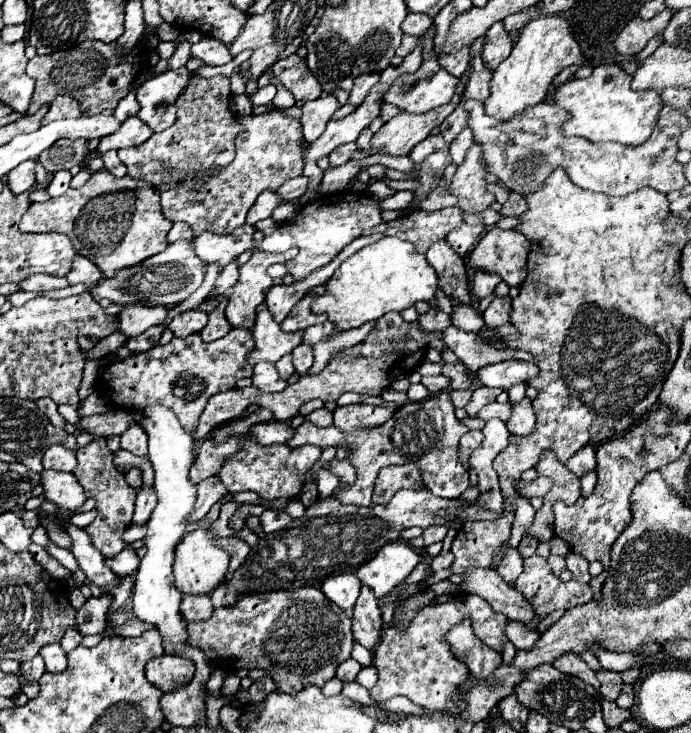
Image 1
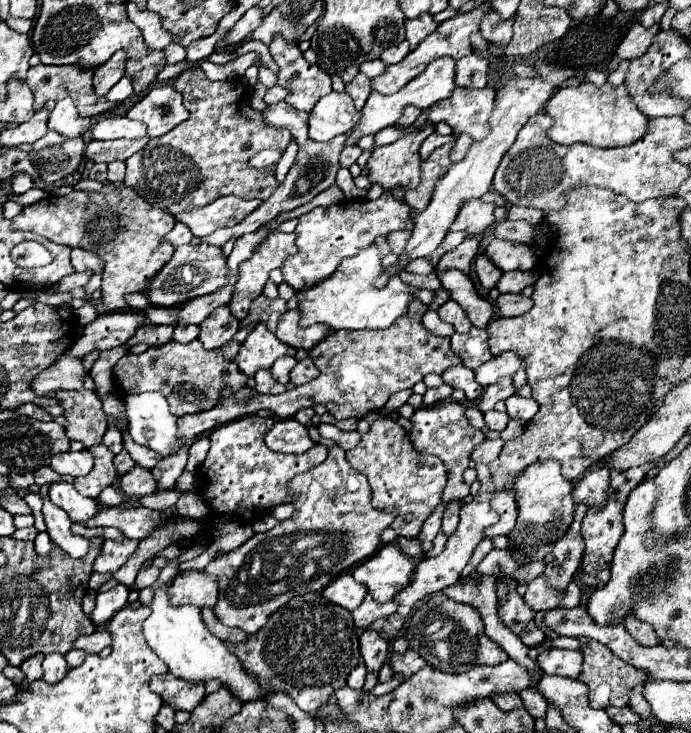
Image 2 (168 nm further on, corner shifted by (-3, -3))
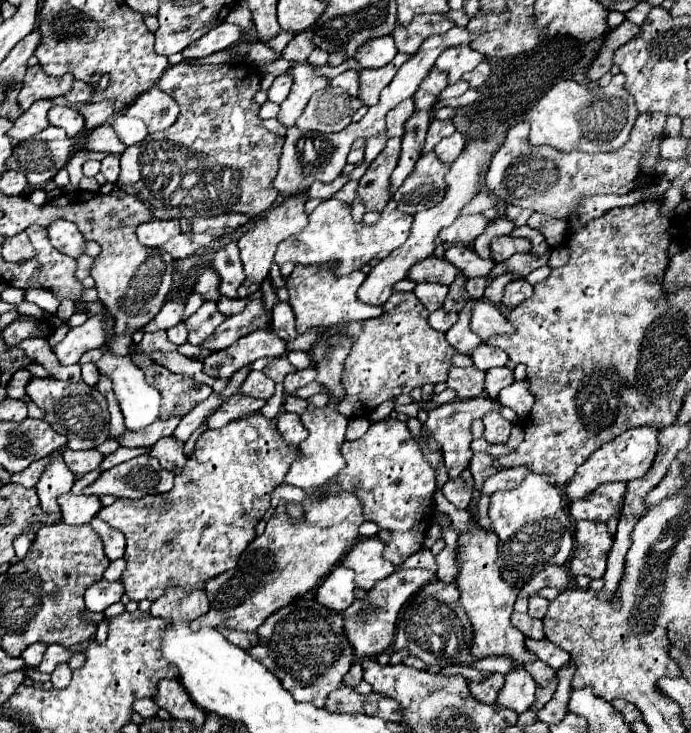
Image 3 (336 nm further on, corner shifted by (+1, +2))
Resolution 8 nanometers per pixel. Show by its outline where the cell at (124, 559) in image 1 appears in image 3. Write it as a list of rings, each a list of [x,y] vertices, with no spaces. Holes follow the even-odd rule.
[[[94,517],[90,521],[92,529],[100,535],[102,543],[104,543],[104,553],[110,561],[116,561],[120,557],[124,557],[124,549],[126,549],[126,539],[120,531],[116,529],[108,529],[108,525],[104,525],[104,521],[100,521],[98,517]]]

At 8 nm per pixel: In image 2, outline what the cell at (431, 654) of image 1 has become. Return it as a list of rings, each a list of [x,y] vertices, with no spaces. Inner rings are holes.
[[[406,650],[404,654],[392,652],[388,664],[394,670],[394,674],[402,674],[402,682],[404,682],[412,674],[416,674],[420,668],[424,668],[426,666],[426,660],[420,654],[416,654],[414,650]]]

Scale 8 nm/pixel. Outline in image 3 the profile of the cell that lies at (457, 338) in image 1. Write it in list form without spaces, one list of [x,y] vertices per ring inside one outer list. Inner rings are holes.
[[[468,305],[460,311],[458,321],[448,329],[446,339],[458,353],[464,353],[464,355],[470,355],[472,349],[480,345],[480,337],[476,337],[470,331],[470,307]]]

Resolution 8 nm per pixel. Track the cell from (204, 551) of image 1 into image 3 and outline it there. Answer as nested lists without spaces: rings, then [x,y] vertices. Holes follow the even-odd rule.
[[[170,589],[164,597],[156,599],[150,607],[150,615],[160,619],[194,621],[204,613],[208,613],[208,599],[204,591],[184,593],[182,589]]]

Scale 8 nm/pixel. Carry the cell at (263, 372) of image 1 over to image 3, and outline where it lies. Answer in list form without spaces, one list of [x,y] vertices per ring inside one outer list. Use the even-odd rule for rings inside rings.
[[[252,371],[246,381],[240,387],[240,395],[248,395],[248,397],[256,397],[256,399],[270,399],[274,395],[274,381],[268,379],[262,371]]]

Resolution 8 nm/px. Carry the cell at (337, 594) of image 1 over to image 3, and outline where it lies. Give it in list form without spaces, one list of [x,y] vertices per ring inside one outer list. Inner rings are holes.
[[[336,565],[316,589],[316,601],[332,611],[344,611],[354,601],[354,573],[344,565]]]

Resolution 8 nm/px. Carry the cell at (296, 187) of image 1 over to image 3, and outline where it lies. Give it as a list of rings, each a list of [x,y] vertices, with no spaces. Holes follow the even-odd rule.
[[[166,301],[160,309],[160,313],[142,329],[142,331],[148,331],[148,333],[154,333],[154,331],[160,331],[160,329],[170,329],[174,325],[180,323],[180,317],[184,313],[184,303],[182,301]]]

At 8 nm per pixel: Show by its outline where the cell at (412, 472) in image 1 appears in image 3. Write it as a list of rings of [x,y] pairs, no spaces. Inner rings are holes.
[[[384,419],[372,423],[364,437],[344,441],[340,447],[346,467],[328,485],[316,489],[312,497],[328,497],[338,493],[354,493],[362,501],[366,521],[376,523],[380,529],[390,531],[390,541],[384,547],[384,559],[396,567],[410,555],[422,549],[424,537],[434,519],[434,469],[424,461],[418,441],[412,437],[406,423],[398,419]]]

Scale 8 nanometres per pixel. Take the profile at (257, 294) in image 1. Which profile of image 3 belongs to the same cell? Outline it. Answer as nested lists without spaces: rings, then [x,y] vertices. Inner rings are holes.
[[[298,193],[296,197],[288,197],[288,199],[272,205],[272,209],[264,211],[250,225],[250,229],[238,239],[240,259],[242,259],[242,265],[244,265],[244,271],[246,271],[246,281],[244,281],[244,285],[240,287],[240,293],[238,293],[240,299],[244,299],[244,297],[248,297],[248,295],[252,295],[260,289],[260,285],[262,285],[264,277],[268,275],[270,265],[274,261],[274,253],[276,253],[278,243],[288,239],[290,235],[300,233],[308,225],[308,215],[306,215],[306,209],[304,209],[306,201],[308,201],[308,193]]]

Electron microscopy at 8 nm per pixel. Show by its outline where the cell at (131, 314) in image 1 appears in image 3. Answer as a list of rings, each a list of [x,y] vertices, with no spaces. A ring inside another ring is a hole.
[[[88,317],[84,325],[68,331],[68,335],[54,347],[54,353],[60,365],[72,365],[78,363],[78,359],[88,349],[96,349],[104,341],[106,341],[104,317]]]

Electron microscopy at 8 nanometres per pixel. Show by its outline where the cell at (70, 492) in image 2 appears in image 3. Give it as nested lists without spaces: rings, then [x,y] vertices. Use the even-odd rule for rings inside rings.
[[[64,493],[58,501],[62,509],[62,521],[68,525],[86,525],[92,521],[92,517],[100,511],[100,501],[94,495],[74,495]]]

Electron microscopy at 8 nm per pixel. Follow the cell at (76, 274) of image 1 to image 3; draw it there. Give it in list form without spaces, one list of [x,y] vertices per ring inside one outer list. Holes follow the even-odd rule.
[[[56,219],[48,225],[48,239],[50,243],[64,255],[70,255],[70,257],[78,257],[82,251],[82,245],[84,245],[84,237],[82,233],[78,231],[76,223],[72,221],[66,221],[66,219]]]

